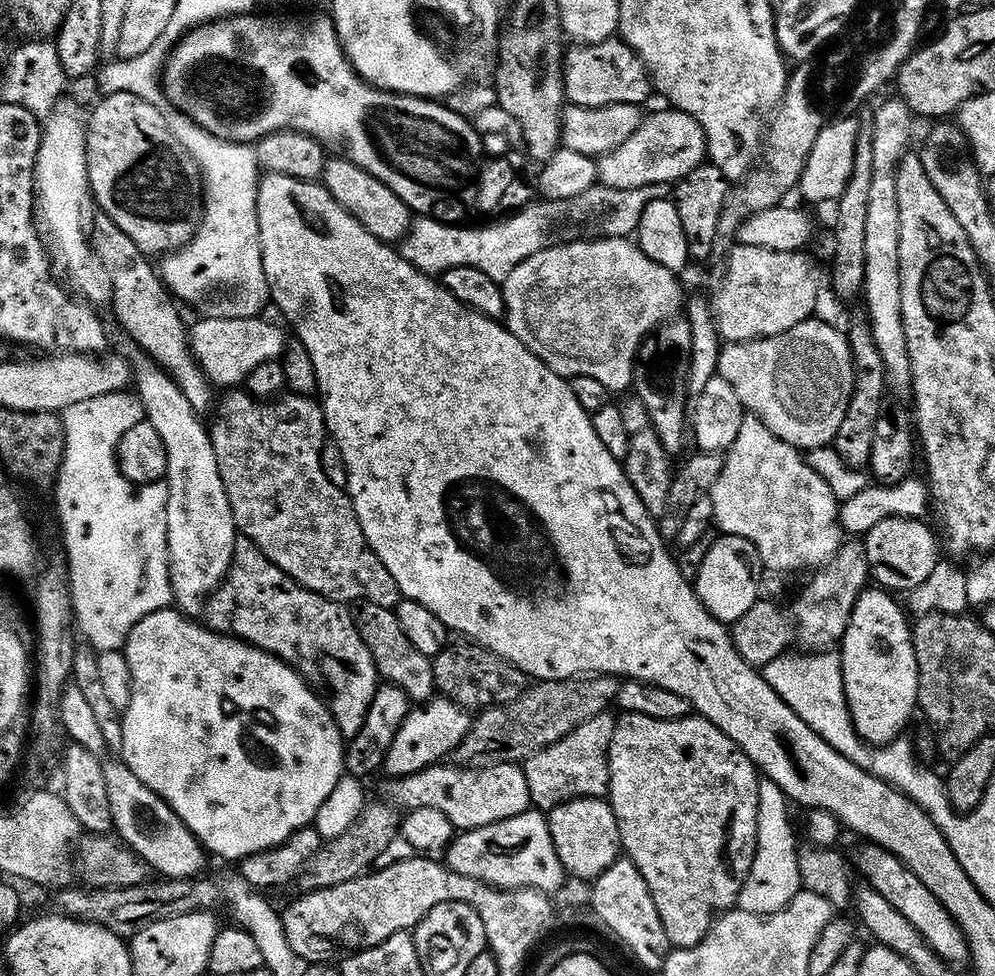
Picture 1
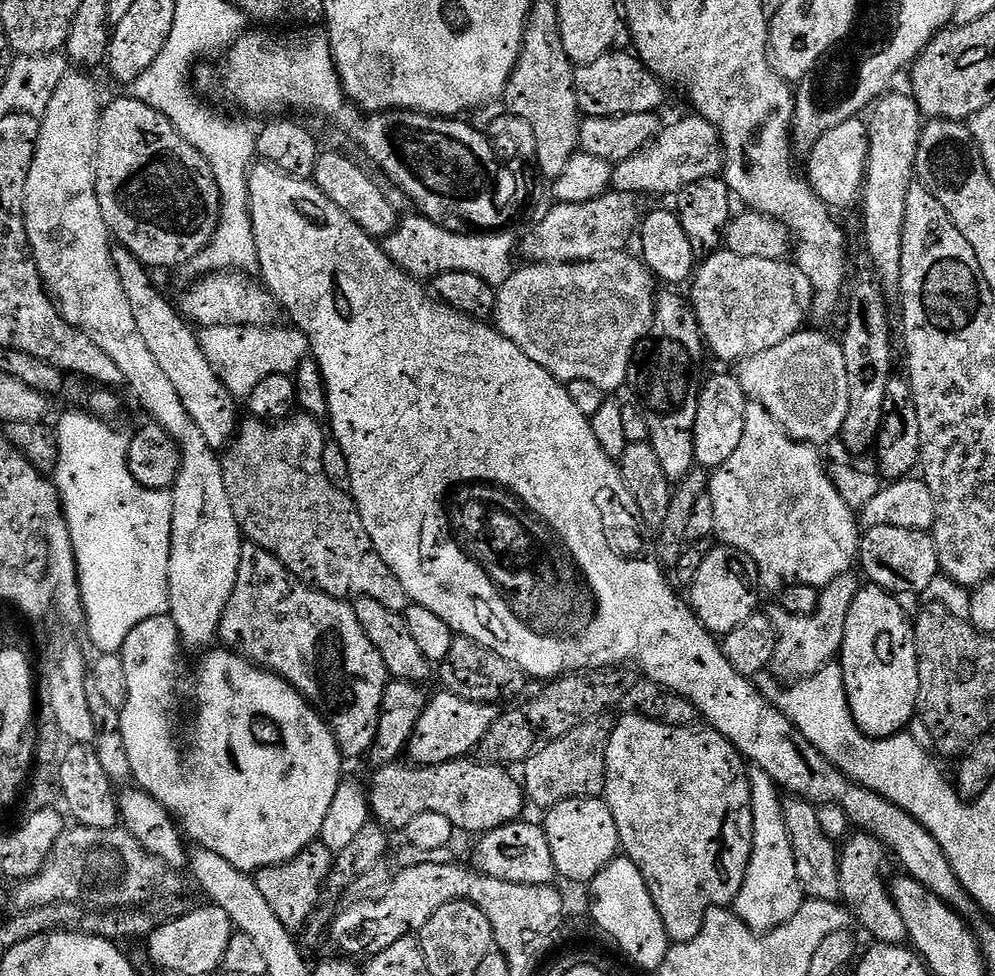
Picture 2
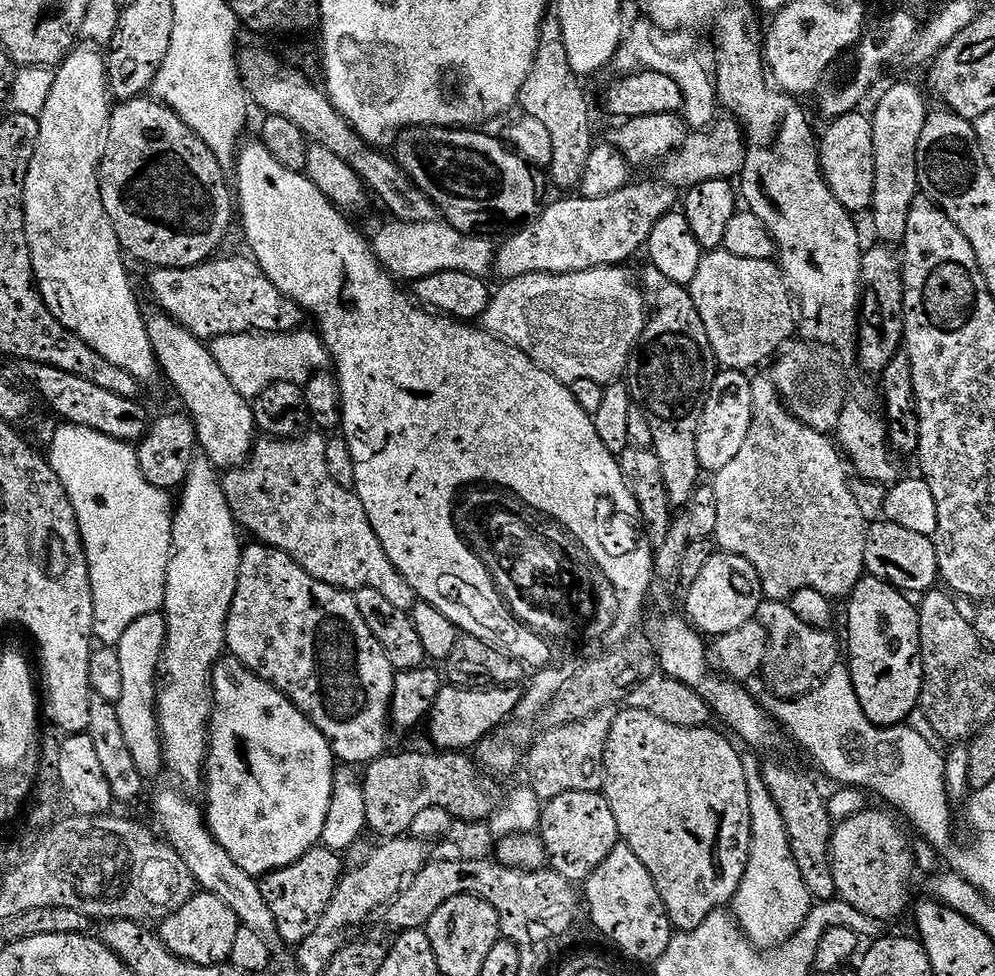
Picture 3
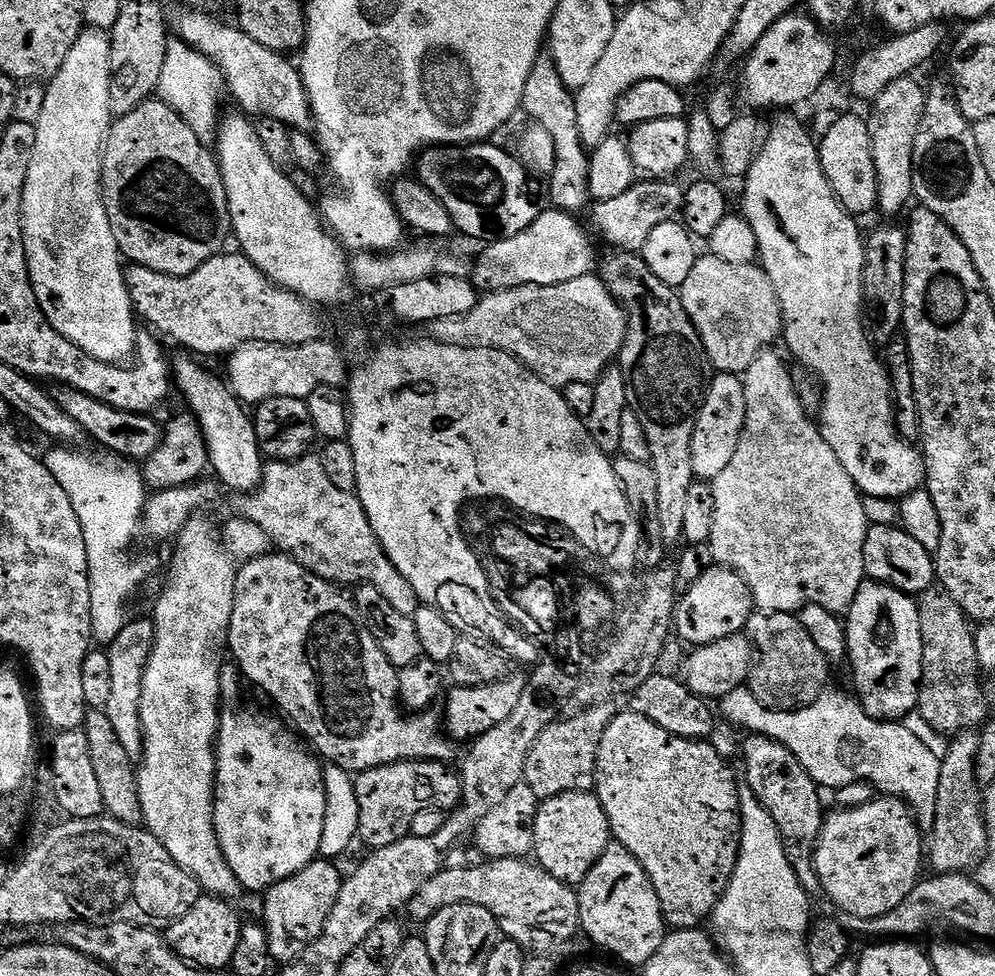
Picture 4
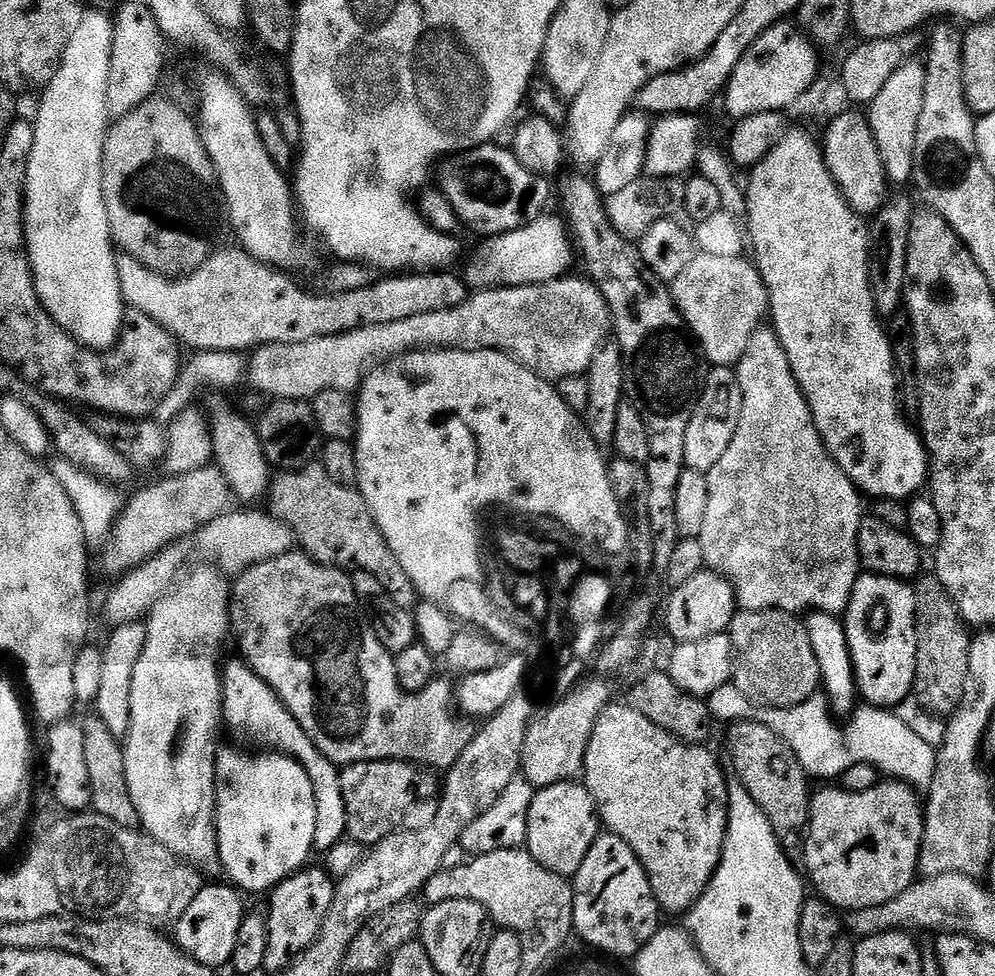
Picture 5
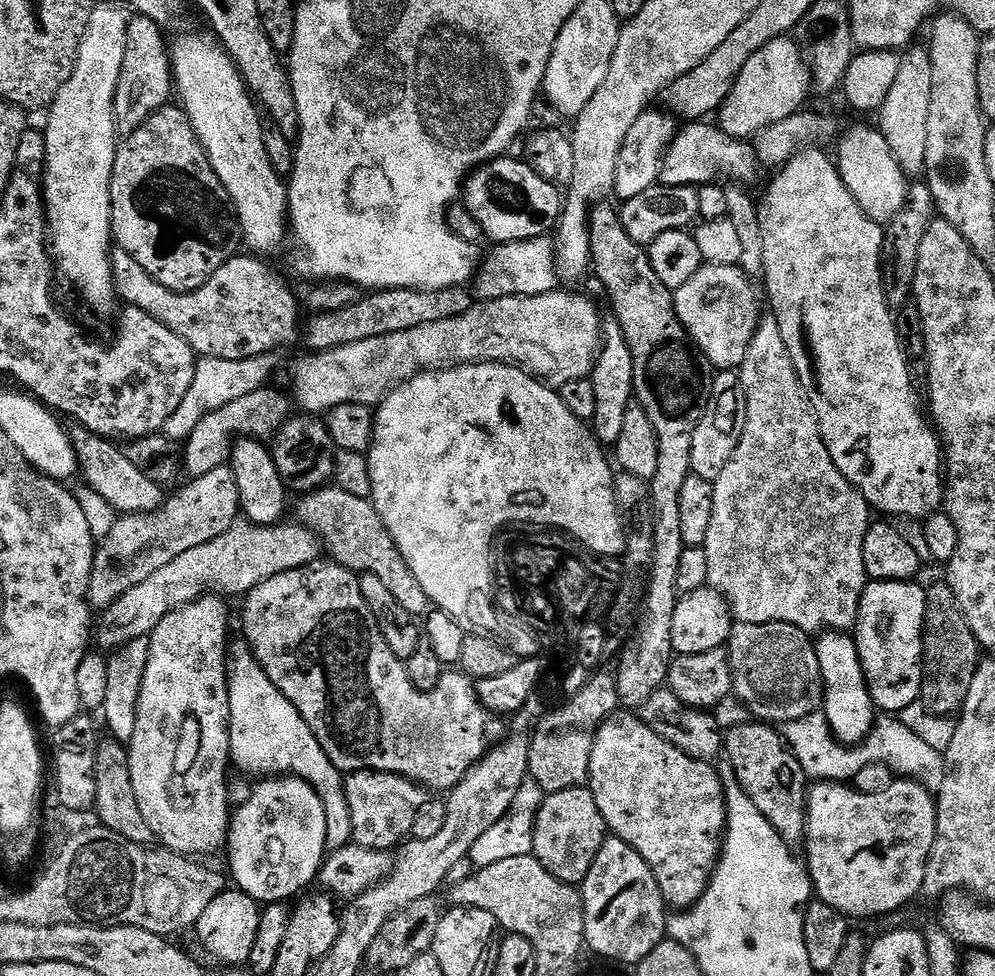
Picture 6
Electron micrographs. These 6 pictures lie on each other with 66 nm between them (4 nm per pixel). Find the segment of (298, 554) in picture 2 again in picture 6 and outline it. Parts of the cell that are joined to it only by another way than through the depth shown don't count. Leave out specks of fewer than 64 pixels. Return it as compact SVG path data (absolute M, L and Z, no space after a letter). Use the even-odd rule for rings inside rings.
M329 486L321 492L312 492L300 504L300 516L304 527L311 528L319 536L322 548L328 552L335 563L346 566L351 572L363 574L369 572L376 578L382 578L390 594L410 614L417 618L427 617L430 601L426 590L422 590L418 578L414 578L414 570L406 566L406 558L398 550L394 538L390 538L390 530L382 522L378 510L371 499L354 498L354 494L346 494L346 490Z

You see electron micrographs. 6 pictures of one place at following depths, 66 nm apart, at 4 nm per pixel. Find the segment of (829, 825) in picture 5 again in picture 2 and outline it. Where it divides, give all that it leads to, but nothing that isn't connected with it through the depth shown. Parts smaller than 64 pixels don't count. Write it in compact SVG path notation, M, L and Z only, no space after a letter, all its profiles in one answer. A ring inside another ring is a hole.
M867 834L849 835L843 841L839 849L840 858L840 878L838 881L838 892L841 892L843 903L846 905L849 913L869 932L873 941L881 944L903 945L908 940L908 931L906 925L902 922L902 914L892 901L892 894L889 885L884 884L880 876L876 876L876 848L878 841L873 836Z

